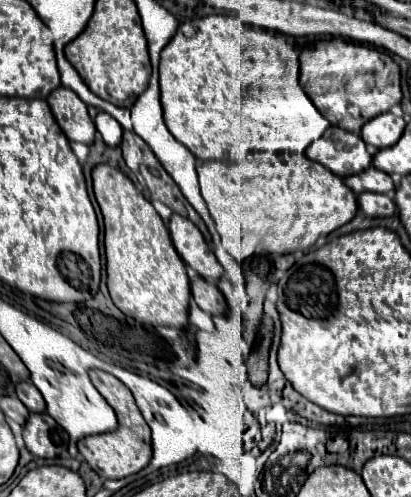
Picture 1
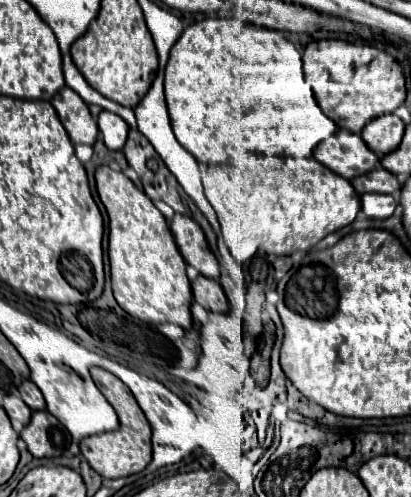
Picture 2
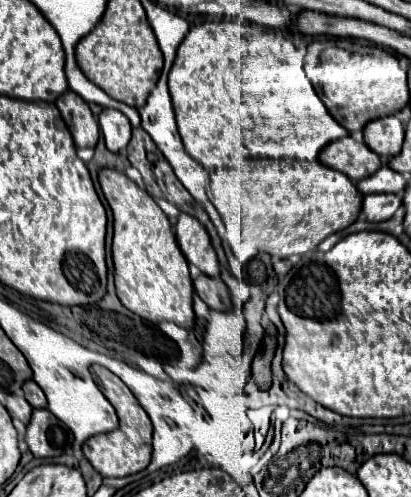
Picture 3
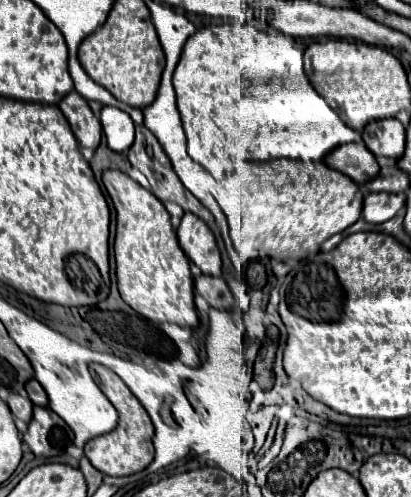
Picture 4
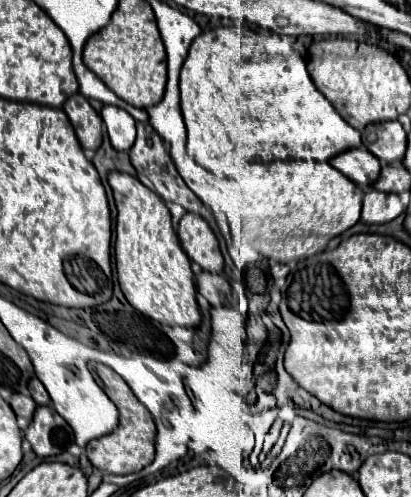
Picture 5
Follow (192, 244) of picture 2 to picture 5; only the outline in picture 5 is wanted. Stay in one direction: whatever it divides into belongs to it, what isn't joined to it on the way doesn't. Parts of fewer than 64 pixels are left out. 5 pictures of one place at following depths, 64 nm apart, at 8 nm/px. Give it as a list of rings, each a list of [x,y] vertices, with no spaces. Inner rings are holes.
[[[184,214],[178,226],[178,238],[188,254],[188,258],[202,266],[202,270],[220,274],[224,268],[224,258],[220,254],[218,238],[214,236],[212,228],[206,224],[202,216]]]

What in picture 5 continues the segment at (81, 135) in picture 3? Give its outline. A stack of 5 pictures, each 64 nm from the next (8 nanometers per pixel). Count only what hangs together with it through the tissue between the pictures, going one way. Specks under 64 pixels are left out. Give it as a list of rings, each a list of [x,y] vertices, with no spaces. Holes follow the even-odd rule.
[[[74,94],[64,102],[62,110],[68,114],[82,148],[98,150],[102,144],[104,122],[100,114],[90,106],[90,102],[84,96]]]

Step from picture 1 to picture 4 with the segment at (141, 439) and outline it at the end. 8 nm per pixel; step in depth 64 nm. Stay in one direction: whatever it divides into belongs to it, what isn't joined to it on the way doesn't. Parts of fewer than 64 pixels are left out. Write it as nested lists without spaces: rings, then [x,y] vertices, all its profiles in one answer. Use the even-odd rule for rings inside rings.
[[[92,364],[92,370],[94,370],[96,378],[98,378],[98,384],[100,384],[102,392],[106,394],[106,398],[118,410],[120,422],[118,422],[118,426],[112,432],[88,440],[86,446],[84,446],[84,454],[90,460],[90,464],[96,470],[100,470],[102,474],[108,474],[108,476],[130,476],[130,474],[136,474],[136,472],[144,470],[154,458],[154,446],[152,446],[154,424],[152,424],[148,412],[138,402],[138,398],[128,390],[128,386],[122,382],[122,378],[118,374],[114,374],[110,368],[106,368],[102,364]]]

